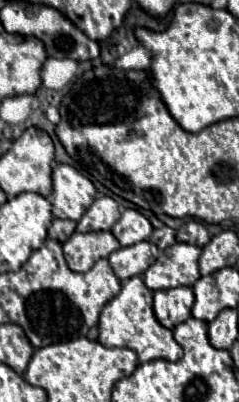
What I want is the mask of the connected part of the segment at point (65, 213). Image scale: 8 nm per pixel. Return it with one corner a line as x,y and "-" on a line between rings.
55,165
53,169
53,215
59,219
73,219
87,211
95,199
95,185
71,165

